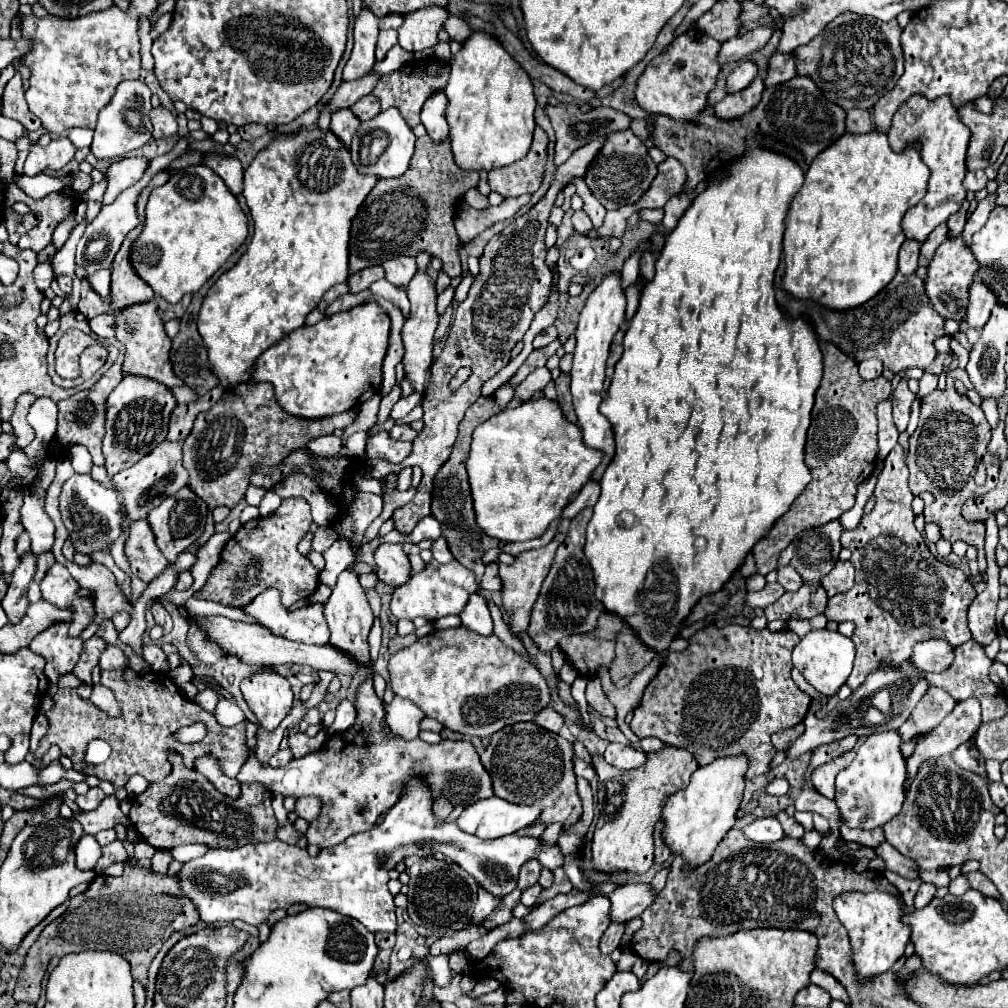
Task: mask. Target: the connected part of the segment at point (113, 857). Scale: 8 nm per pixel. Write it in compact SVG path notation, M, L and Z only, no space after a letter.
M114 840L112 844L108 844L108 846L102 848L102 856L100 856L100 860L98 860L98 864L96 864L94 870L102 872L110 864L114 864L114 862L126 862L126 860L128 860L128 854L124 850L124 844L120 840Z

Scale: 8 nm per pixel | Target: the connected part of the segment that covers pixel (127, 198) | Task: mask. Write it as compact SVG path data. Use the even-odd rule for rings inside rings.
M186 138L179 139L172 151L165 155L157 156L151 160L150 166L146 170L144 176L142 176L142 180L138 180L134 186L126 188L126 190L124 190L124 192L122 192L112 204L102 206L100 214L94 218L94 222L88 224L88 228L84 230L84 234L82 234L80 242L78 242L76 264L84 266L88 274L94 274L94 272L98 272L98 270L102 270L102 268L110 268L110 264L112 264L112 260L114 260L114 254L120 250L120 246L122 246L126 234L128 234L130 230L134 230L134 228L140 224L138 214L136 214L136 200L138 200L140 192L144 190L144 186L152 180L157 172L168 167L172 160L184 154L187 146L188 142Z

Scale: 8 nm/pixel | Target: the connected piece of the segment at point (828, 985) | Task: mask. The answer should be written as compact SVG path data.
M816 968L816 970L812 972L812 984L824 988L824 990L834 998L834 1000L842 1000L844 1004L850 1004L848 992L844 990L844 986L842 986L842 984L840 984L832 974L828 974L828 972Z

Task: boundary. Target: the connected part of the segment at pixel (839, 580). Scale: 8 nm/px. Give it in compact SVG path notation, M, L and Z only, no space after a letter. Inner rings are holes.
M838 562L830 574L826 574L820 582L828 596L846 592L854 584L854 566L850 562Z

